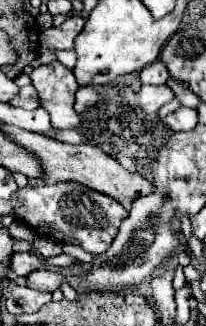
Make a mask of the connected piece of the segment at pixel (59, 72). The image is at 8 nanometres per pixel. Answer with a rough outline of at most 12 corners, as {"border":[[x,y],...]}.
{"border":[[60,61],[30,75],[54,129],[78,129],[76,77]]}

